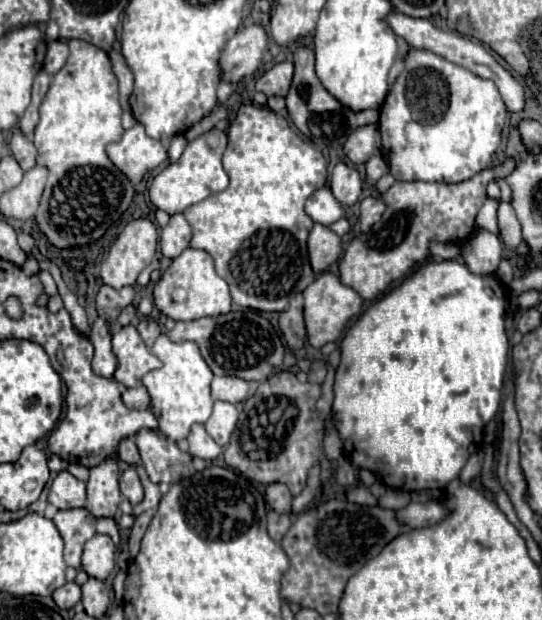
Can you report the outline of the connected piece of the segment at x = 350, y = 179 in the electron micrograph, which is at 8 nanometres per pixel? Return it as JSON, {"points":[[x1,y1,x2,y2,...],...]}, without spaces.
{"points":[[336,164,330,178,330,190,342,206,354,206,362,194,362,178,354,166]]}

